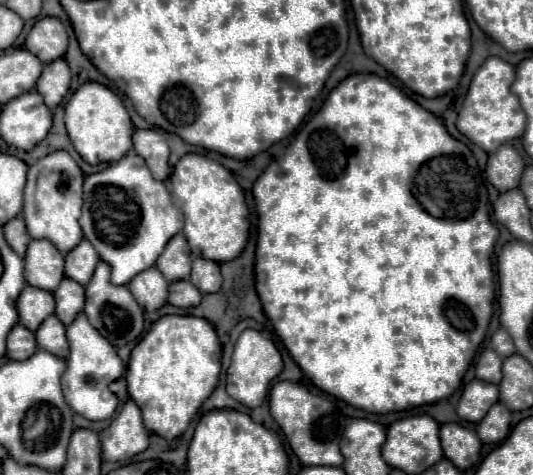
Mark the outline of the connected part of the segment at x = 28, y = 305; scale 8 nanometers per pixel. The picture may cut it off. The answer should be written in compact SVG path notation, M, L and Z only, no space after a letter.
M25 285L17 299L17 313L19 323L29 327L29 331L35 331L45 317L49 317L55 311L55 299L49 291Z

